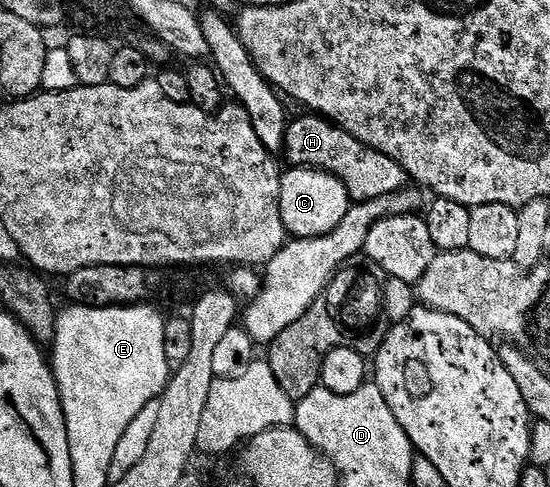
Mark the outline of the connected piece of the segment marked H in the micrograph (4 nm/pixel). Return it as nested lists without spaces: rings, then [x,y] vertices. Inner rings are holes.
[[[315,114],[293,115],[284,129],[282,151],[293,168],[316,168],[319,172],[328,172],[342,186],[346,186],[349,201],[365,204],[374,198],[386,198],[386,194],[401,192],[409,183],[406,170],[394,162],[394,158],[386,158],[378,150],[366,146],[366,142],[358,142],[354,134],[339,128],[332,120]]]

